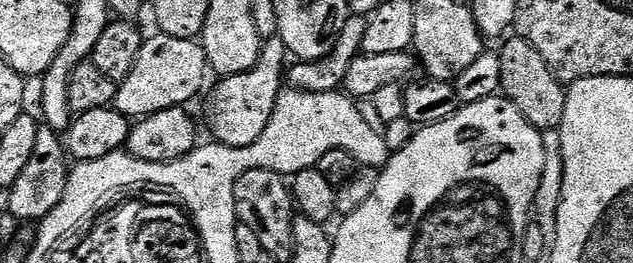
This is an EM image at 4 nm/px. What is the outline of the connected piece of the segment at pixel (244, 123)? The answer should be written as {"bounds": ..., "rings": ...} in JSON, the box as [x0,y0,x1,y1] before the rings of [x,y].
{"bounds":[203,35,289,148],"rings":[[[279,35],[264,40],[260,46],[258,60],[253,69],[245,73],[233,74],[220,78],[219,82],[205,99],[203,115],[209,126],[210,135],[216,142],[229,145],[231,148],[244,148],[261,137],[277,97],[283,90],[289,52]]]}

